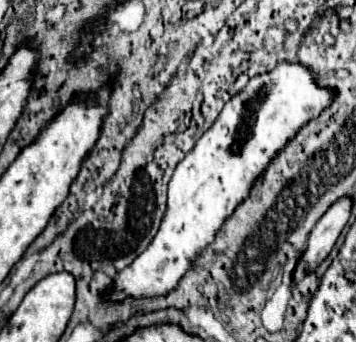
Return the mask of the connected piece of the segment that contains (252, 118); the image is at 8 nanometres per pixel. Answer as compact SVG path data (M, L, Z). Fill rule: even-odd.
M280 61L272 71L252 77L248 85L224 105L214 125L196 141L194 149L176 165L174 175L168 183L166 213L162 217L158 233L154 235L154 239L150 241L144 253L140 253L130 265L118 271L112 287L104 291L102 297L106 297L108 301L124 301L126 297L146 299L146 297L168 295L178 285L178 281L186 275L186 271L192 267L192 261L214 241L224 221L236 211L236 207L242 201L248 199L250 189L266 173L272 159L286 147L288 141L294 139L294 135L302 127L318 119L320 113L326 107L330 107L334 95L336 95L336 89L318 87L314 71L302 63Z

